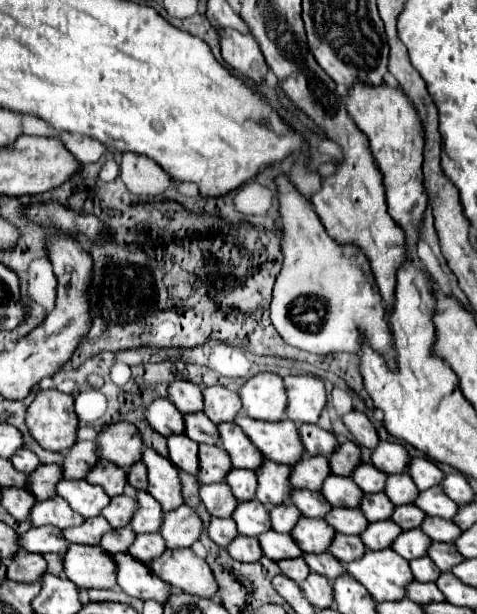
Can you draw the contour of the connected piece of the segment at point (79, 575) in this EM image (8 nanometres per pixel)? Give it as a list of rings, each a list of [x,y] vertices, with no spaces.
[[[70,545],[66,553],[62,555],[62,565],[64,565],[64,575],[76,583],[80,589],[112,589],[116,585],[114,579],[114,559],[102,547],[92,547],[92,545]]]

